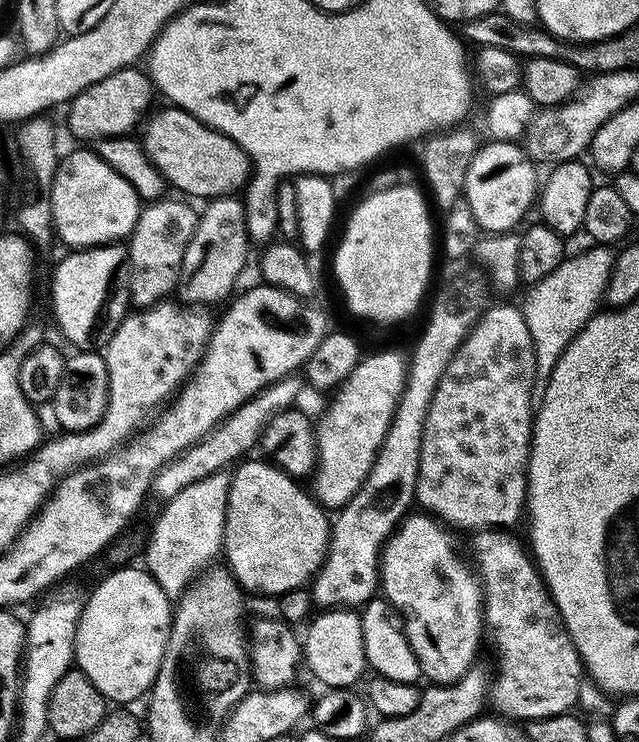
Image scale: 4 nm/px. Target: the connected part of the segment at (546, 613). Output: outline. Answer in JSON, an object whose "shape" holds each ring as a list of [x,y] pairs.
{"shape":[[[508,530],[475,533],[476,552],[480,555],[478,579],[482,585],[486,636],[496,647],[496,673],[490,704],[509,721],[531,722],[577,707],[582,665],[548,585],[525,545],[523,548],[512,534]]]}

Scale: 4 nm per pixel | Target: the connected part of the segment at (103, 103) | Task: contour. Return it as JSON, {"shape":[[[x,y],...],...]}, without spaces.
{"shape":[[[136,66],[118,70],[118,74],[110,74],[110,78],[94,82],[94,86],[82,90],[82,94],[71,100],[66,108],[68,128],[78,139],[89,142],[105,140],[108,136],[135,133],[138,125],[149,115],[153,107],[152,92],[154,96],[154,84],[147,71]]]}

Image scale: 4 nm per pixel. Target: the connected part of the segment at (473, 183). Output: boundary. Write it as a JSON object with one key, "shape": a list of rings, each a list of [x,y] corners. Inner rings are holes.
{"shape":[[[492,140],[485,148],[477,147],[466,170],[462,199],[474,210],[480,229],[488,234],[508,234],[521,227],[520,219],[531,208],[533,211],[538,200],[536,171],[537,165],[519,143]]]}

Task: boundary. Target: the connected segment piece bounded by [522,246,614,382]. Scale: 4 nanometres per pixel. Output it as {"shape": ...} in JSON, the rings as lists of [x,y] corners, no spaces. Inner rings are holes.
{"shape":[[[588,246],[577,256],[569,255],[554,274],[546,274],[542,282],[527,289],[528,297],[522,303],[522,311],[533,342],[537,381],[546,382],[550,378],[566,346],[570,346],[574,337],[584,329],[584,323],[592,319],[601,307],[613,255],[611,247]]]}

